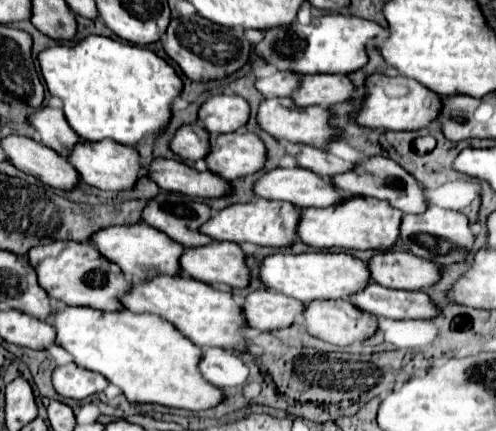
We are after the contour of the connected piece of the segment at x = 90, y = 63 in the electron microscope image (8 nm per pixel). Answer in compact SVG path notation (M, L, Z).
M88 36L80 44L66 46L58 44L40 52L38 56L48 92L58 96L64 104L64 114L72 130L84 140L116 140L120 144L136 146L144 138L156 138L172 118L172 102L180 96L184 84L176 70L162 58L158 58L148 48L132 46L126 42L118 42L104 36Z

